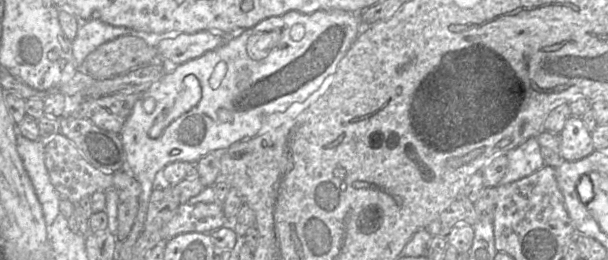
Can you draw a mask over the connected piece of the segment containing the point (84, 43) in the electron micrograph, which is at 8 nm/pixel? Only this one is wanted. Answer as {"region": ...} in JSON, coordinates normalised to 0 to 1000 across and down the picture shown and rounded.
{"region":[[[164,73],[128,77],[128,123],[118,158],[120,215],[130,262],[137,254],[140,223],[164,173],[207,131],[222,138],[224,119],[209,104],[189,104],[171,88]]]}

